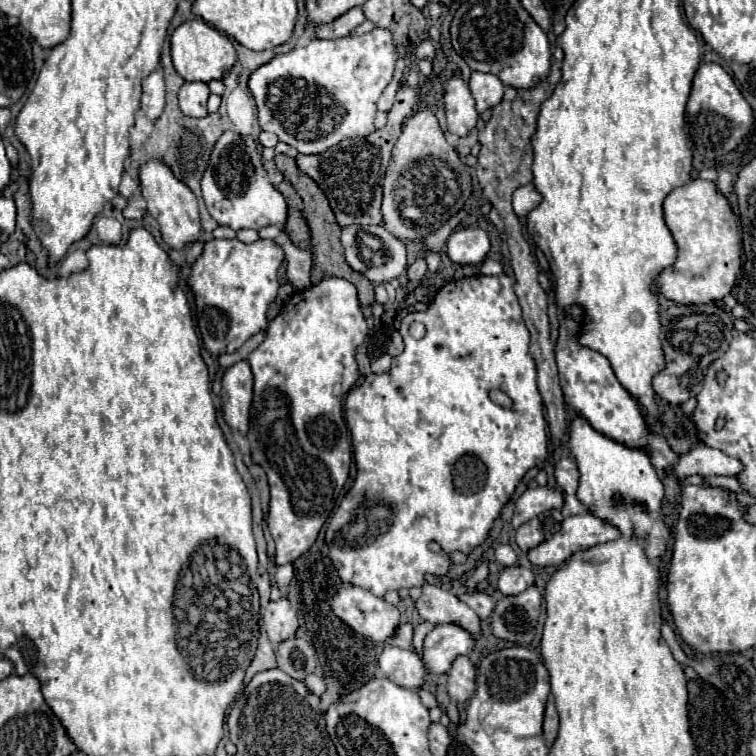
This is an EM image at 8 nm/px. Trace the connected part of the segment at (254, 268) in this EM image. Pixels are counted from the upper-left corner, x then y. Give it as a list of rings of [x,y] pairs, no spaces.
[[[208,240],[200,258],[194,262],[188,286],[194,292],[196,322],[204,348],[212,356],[236,352],[250,336],[268,328],[266,310],[278,294],[278,268],[284,260],[284,250],[274,240],[256,240],[244,244],[232,240]]]

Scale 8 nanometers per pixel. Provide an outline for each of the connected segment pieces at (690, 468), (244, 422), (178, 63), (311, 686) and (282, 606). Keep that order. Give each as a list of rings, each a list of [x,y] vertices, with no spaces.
[[[696,444],[688,454],[682,454],[672,468],[666,470],[670,478],[688,478],[688,476],[736,476],[742,470],[742,464],[736,458],[726,456],[724,452],[710,448],[706,444]]]
[[[246,360],[232,364],[222,378],[224,420],[242,434],[248,432],[250,402],[252,402],[252,370]]]
[[[190,20],[180,24],[172,38],[172,62],[176,72],[188,80],[188,82],[210,82],[210,80],[222,80],[224,74],[234,66],[236,62],[236,50],[232,46],[232,42],[228,40],[228,36],[224,36],[222,32],[218,32],[216,28],[208,26],[202,20]]]
[[[310,674],[304,682],[306,682],[308,690],[310,690],[310,692],[314,692],[316,696],[322,696],[322,694],[324,694],[324,690],[326,690],[324,678],[320,678],[320,676],[316,676],[316,674]]]
[[[280,596],[276,602],[268,602],[262,610],[262,620],[268,632],[270,642],[276,646],[278,642],[292,638],[298,628],[298,616],[286,596]]]

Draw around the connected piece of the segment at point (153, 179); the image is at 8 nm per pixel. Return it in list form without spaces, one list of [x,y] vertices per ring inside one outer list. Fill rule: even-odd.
[[[152,160],[140,168],[140,186],[142,186],[142,198],[146,200],[146,212],[158,220],[162,240],[176,250],[184,250],[186,244],[198,242],[202,236],[202,224],[200,224],[200,214],[198,214],[198,202],[192,190],[174,178],[170,174],[170,168],[160,162]]]

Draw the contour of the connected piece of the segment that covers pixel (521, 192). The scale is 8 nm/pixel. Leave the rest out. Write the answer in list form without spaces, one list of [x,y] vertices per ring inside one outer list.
[[[526,184],[526,186],[520,186],[516,192],[514,192],[514,212],[520,216],[520,218],[526,218],[530,210],[534,210],[538,204],[540,204],[542,196],[540,192],[536,190],[534,184]]]

